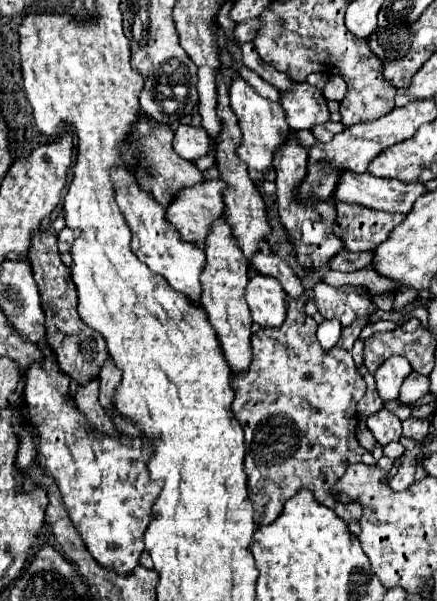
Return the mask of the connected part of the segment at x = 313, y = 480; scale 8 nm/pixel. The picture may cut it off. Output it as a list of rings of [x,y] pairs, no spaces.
[[[289,299],[287,319],[283,327],[267,327],[255,333],[251,337],[251,367],[243,371],[243,375],[231,375],[231,387],[235,391],[231,409],[245,431],[245,473],[249,481],[249,499],[253,501],[255,521],[259,525],[273,523],[279,517],[283,503],[301,487],[313,491],[319,503],[335,505],[331,489],[343,477],[343,471],[347,471],[349,465],[361,463],[361,457],[365,453],[355,437],[357,403],[365,395],[365,379],[351,357],[351,347],[367,321],[357,319],[353,325],[345,327],[339,343],[333,349],[325,351],[315,337],[317,323],[313,321],[313,317],[307,317],[303,313],[305,301],[307,299],[303,299],[303,303],[295,303],[295,299]]]

